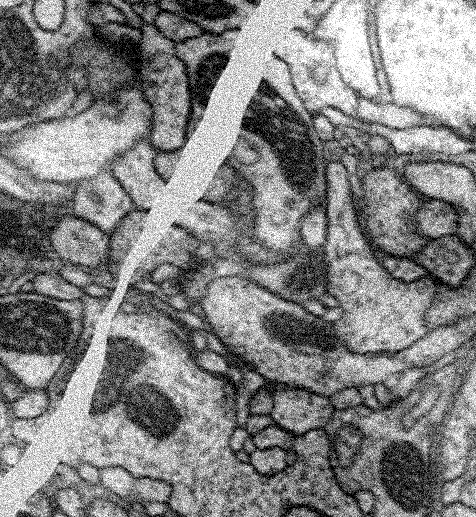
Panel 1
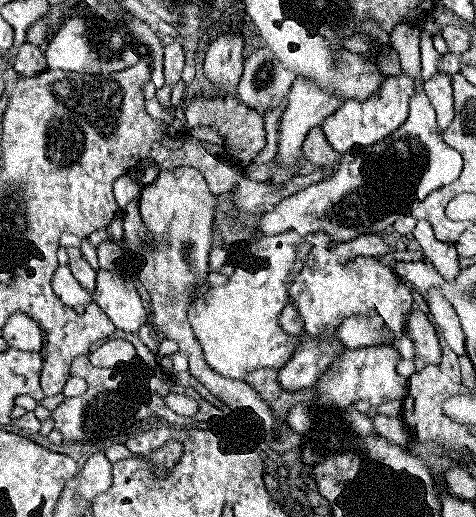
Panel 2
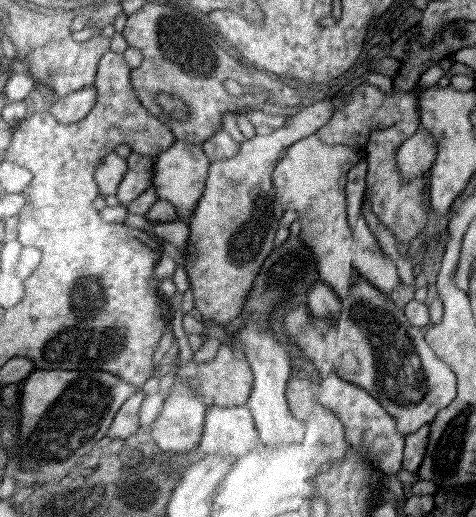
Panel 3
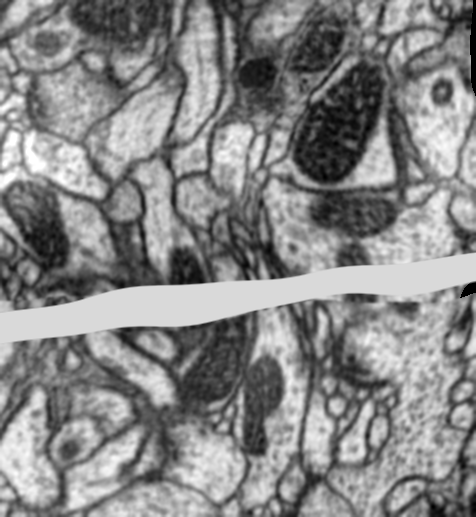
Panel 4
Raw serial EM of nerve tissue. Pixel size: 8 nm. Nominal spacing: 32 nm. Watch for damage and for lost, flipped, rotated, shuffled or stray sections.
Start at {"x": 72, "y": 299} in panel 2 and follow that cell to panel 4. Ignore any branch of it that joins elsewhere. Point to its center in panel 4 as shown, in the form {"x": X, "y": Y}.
{"x": 378, "y": 432}

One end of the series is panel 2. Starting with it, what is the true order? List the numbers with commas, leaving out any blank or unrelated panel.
2, 1, 3, 4

